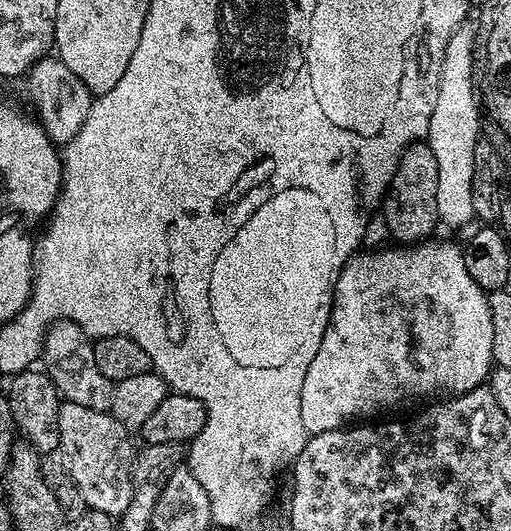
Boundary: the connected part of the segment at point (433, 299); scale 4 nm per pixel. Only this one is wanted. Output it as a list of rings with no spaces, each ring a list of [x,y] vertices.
[[[424,240],[414,244],[391,244],[388,250],[375,250],[372,254],[356,252],[348,258],[341,268],[335,285],[335,295],[331,305],[331,315],[325,328],[325,336],[321,336],[321,348],[317,348],[317,356],[313,356],[313,364],[309,364],[309,372],[305,372],[305,384],[301,384],[301,424],[305,424],[308,435],[321,432],[342,430],[348,424],[367,420],[370,414],[379,414],[382,410],[391,410],[398,402],[406,398],[423,398],[426,394],[435,396],[454,396],[476,390],[488,381],[493,369],[493,320],[487,303],[488,291],[483,290],[473,276],[469,276],[469,268],[465,268],[463,251],[451,242],[435,242]]]

